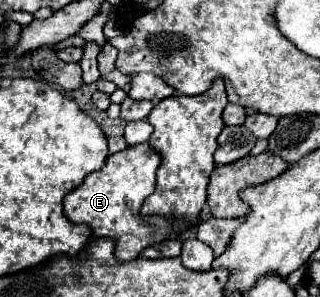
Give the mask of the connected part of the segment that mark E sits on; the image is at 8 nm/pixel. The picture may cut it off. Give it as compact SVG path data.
M149 143L127 147L111 155L103 169L85 177L81 187L73 189L63 205L65 215L73 223L87 223L95 237L111 237L117 243L115 257L119 261L131 261L141 255L143 249L163 243L167 239L181 239L185 227L179 221L167 221L159 215L141 215L141 205L145 197L155 191L155 173L161 163L161 155Z

